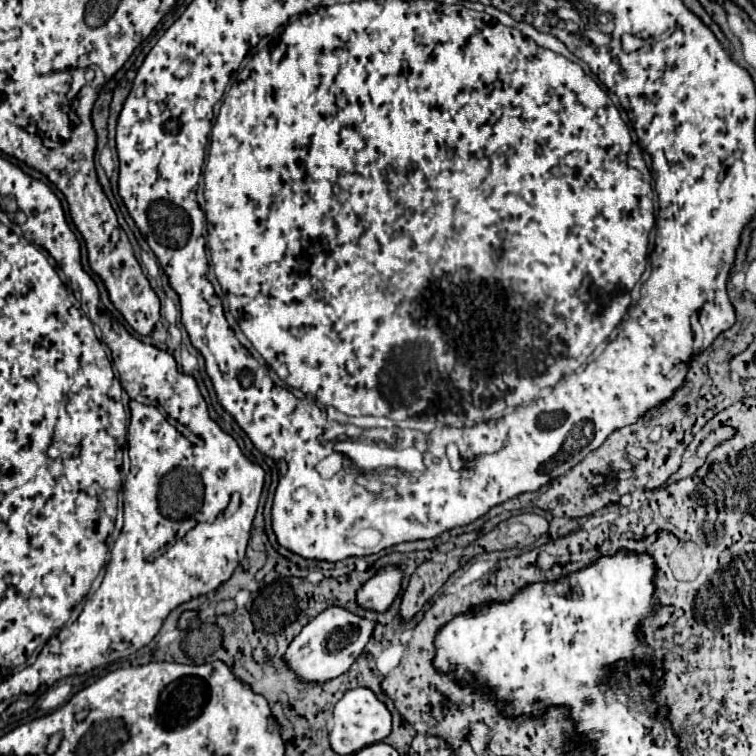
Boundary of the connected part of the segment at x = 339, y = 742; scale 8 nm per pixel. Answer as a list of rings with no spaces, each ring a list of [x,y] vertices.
[[[365,687],[347,691],[343,699],[335,705],[333,719],[335,719],[335,727],[329,735],[329,743],[331,743],[331,749],[339,755],[353,755],[367,745],[383,741],[391,733],[391,715],[387,707],[375,697],[371,689],[365,689]]]

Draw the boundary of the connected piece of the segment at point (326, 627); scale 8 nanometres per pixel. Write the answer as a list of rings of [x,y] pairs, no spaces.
[[[329,607],[323,613],[319,613],[313,621],[309,621],[301,629],[301,633],[289,643],[283,661],[295,673],[297,681],[321,685],[329,679],[343,675],[355,663],[355,659],[361,655],[363,647],[367,645],[373,629],[375,629],[373,621],[349,613],[343,607]]]

